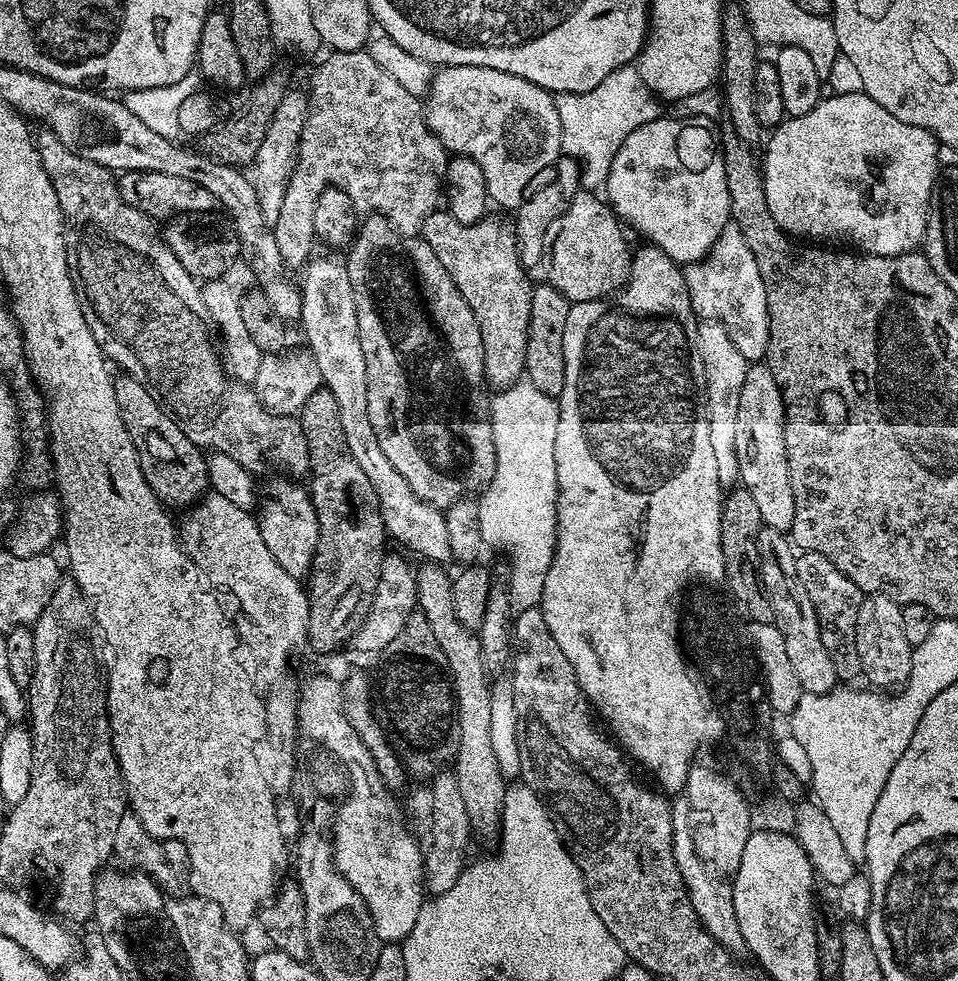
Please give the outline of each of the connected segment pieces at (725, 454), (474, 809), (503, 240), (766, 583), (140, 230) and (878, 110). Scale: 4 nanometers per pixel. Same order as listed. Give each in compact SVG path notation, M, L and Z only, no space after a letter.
M700 320L696 326L696 341L704 367L702 407L708 413L710 443L714 459L718 462L718 478L721 485L732 486L740 478L738 458L734 450L734 418L738 414L738 394L742 394L742 382L746 382L750 362L741 354L738 346L734 346L726 326L717 320Z
M428 562L424 569L416 572L416 603L424 613L438 646L446 654L447 671L452 681L452 691L456 698L456 717L460 727L460 741L454 761L454 775L458 790L462 790L462 802L466 802L466 814L472 823L473 833L495 837L500 826L500 815L504 813L506 779L500 773L498 758L491 746L491 687L489 669L484 663L484 651L479 635L458 622L458 614L452 605L451 575L443 572L441 565Z
M447 210L434 211L427 219L428 236L436 248L435 252L439 252L439 259L451 269L456 283L479 313L488 350L484 379L493 389L508 388L525 375L530 298L534 287L520 262L513 225L491 218L479 220L477 224L463 224Z
M765 526L758 534L758 554L762 587L772 601L774 623L786 640L786 655L790 658L795 677L809 696L821 696L832 691L838 684L834 662L830 662L826 646L822 646L818 614L814 614L814 602L808 600L802 582L798 582L797 553L791 539L785 533Z
M37 131L34 139L42 166L50 178L50 186L54 186L54 194L60 208L67 208L72 216L80 220L97 219L111 228L112 232L124 237L125 241L134 242L135 245L139 245L139 249L152 253L156 258L155 265L162 273L163 283L168 284L170 289L182 298L184 304L190 306L190 310L194 310L194 314L204 316L208 307L201 285L189 279L185 275L186 266L182 266L181 261L174 260L165 248L161 247L160 241L156 240L155 232L152 232L152 227L148 224L147 214L124 201L117 177L101 164L95 164L71 152L52 132Z
M851 92L850 94L825 95L806 114L788 116L781 120L775 128L771 129L769 136L772 137L768 140L768 149L764 152L764 158L762 154L766 206L770 206L770 214L774 218L774 222L778 222L780 229L787 232L789 236L807 238L812 242L841 240L844 243L841 245L851 246L870 256L897 256L915 252L923 245L930 223L928 203L932 197L932 188L936 185L938 169L941 167L938 158L938 141L928 129L910 126L906 122L898 122L898 118L894 118L894 114L886 114L886 110L882 110L882 106L878 106L878 102L874 102L874 98L870 98L865 92Z

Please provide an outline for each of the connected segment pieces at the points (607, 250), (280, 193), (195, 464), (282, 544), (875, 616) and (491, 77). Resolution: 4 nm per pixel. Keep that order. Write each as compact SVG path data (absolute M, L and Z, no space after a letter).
M578 190L569 200L563 214L550 224L544 243L545 279L572 304L608 298L619 292L628 283L628 269L632 266L628 240L620 229L621 221L612 208L603 199L600 201L596 195L592 190Z
M290 90L278 102L278 110L274 110L274 118L270 122L270 130L266 130L266 138L262 138L262 146L258 146L258 154L250 165L250 179L254 191L258 194L258 203L266 222L275 225L278 214L282 214L282 202L286 198L286 186L290 186L292 171L296 165L296 155L300 149L302 130L308 117L309 93Z
M127 374L117 375L115 381L118 410L134 442L142 474L150 490L154 490L160 503L169 509L191 508L210 488L205 453L194 442L190 442L190 438L186 438L186 434L177 426L176 419L152 395L146 384Z
M280 478L272 500L266 501L264 509L258 512L258 523L262 538L270 554L274 554L278 566L282 566L282 570L286 570L286 574L295 580L303 581L312 570L312 559L316 557L316 547L320 541L320 527L309 489L299 488L296 484L299 483Z
M868 594L861 599L856 627L858 658L863 679L868 679L873 689L896 690L907 680L912 665L913 645L906 642L902 627L902 607L895 604L889 596Z
M444 66L433 75L432 84L426 93L426 115L428 117L428 129L434 133L442 142L442 146L448 149L449 153L457 156L465 156L474 162L478 162L478 166L482 166L482 174L486 174L486 190L488 191L488 199L493 205L496 204L500 208L509 208L515 210L524 203L526 193L533 187L532 179L539 172L544 172L553 167L559 161L562 155L562 145L564 143L564 133L566 131L562 117L556 109L556 96L551 92L547 92L542 86L538 86L534 82L526 82L526 78L518 78L518 74L506 74L506 70L490 70L490 66Z

